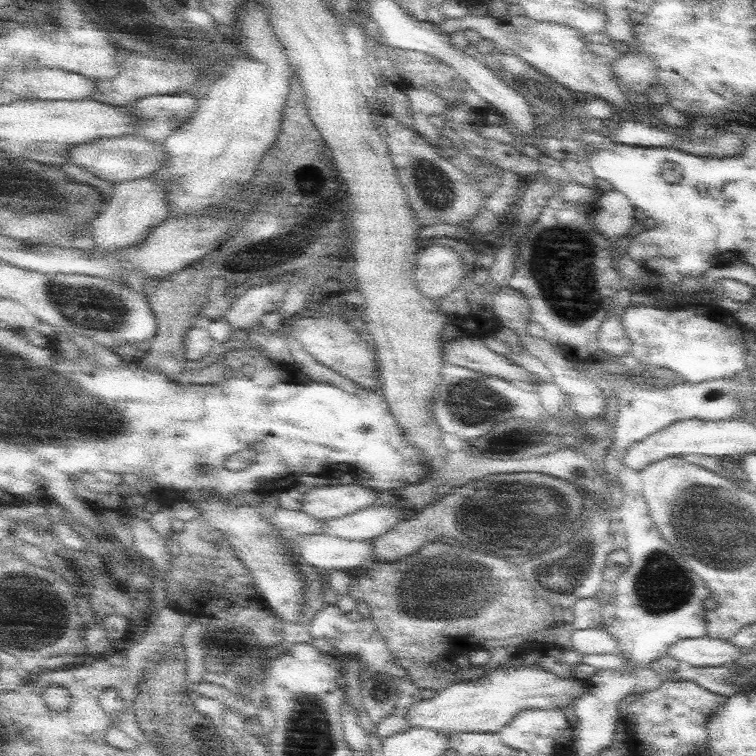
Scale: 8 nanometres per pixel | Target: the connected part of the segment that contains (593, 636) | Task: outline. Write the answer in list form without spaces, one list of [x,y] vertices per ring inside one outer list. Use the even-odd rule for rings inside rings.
[[[601,626],[586,630],[574,630],[572,638],[573,649],[584,654],[619,654],[620,643],[608,629]]]

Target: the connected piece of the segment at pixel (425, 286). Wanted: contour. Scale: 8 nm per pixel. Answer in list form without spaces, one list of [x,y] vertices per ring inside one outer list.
[[[450,246],[423,249],[414,270],[414,280],[426,298],[437,301],[452,292],[465,277],[462,256]]]

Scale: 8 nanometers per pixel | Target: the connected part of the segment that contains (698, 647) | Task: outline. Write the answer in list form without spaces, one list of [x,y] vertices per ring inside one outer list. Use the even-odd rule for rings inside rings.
[[[708,635],[689,638],[668,648],[667,653],[676,660],[692,666],[722,666],[735,662],[744,652],[732,641]]]

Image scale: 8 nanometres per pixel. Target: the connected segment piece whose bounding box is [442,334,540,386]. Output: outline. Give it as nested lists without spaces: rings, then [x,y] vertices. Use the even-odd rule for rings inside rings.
[[[462,334],[460,338],[442,342],[444,362],[472,369],[486,376],[498,376],[510,382],[529,382],[536,386],[540,381],[534,373],[515,364],[506,354],[492,351],[481,336]]]

